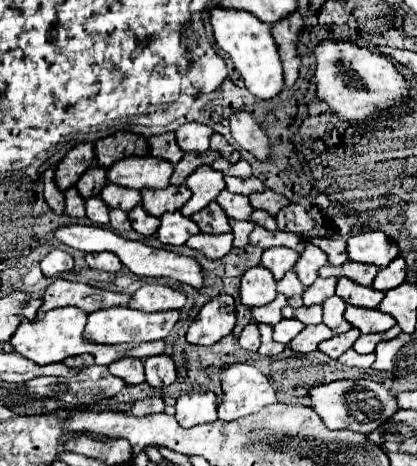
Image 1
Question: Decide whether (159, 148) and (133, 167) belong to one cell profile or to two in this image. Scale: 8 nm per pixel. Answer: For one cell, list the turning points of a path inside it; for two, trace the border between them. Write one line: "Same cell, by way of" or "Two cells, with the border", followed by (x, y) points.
Two cells, with the border (149, 155), (154, 158), (160, 158), (160, 160), (163, 161), (171, 162), (174, 165)

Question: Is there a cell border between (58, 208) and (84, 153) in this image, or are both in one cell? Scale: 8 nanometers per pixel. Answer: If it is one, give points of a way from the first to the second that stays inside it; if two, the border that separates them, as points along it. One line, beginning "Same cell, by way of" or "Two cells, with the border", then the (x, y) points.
Two cells, with the border (55, 167), (55, 185), (64, 193)

